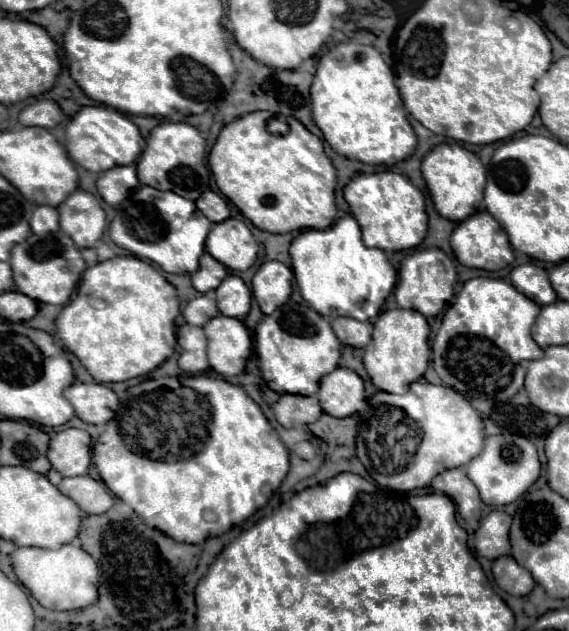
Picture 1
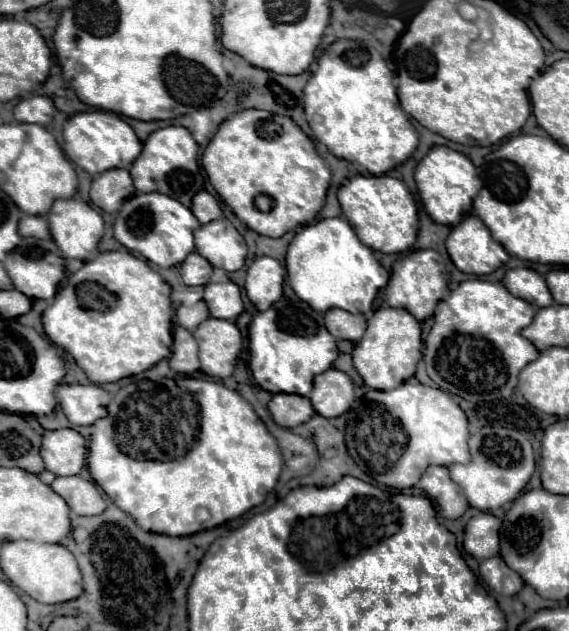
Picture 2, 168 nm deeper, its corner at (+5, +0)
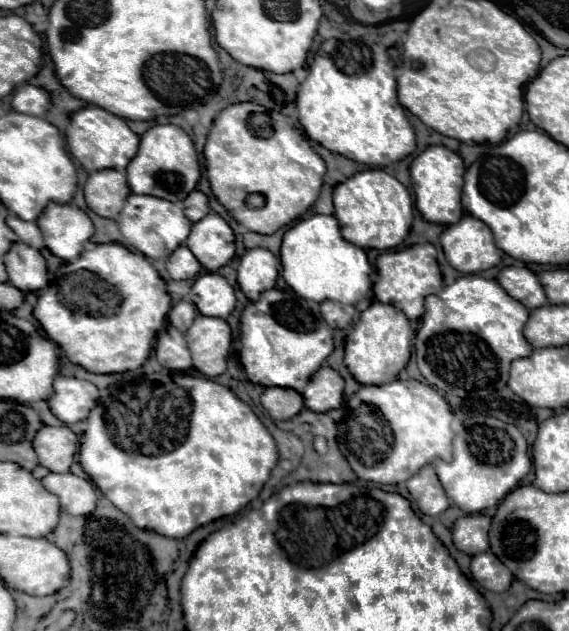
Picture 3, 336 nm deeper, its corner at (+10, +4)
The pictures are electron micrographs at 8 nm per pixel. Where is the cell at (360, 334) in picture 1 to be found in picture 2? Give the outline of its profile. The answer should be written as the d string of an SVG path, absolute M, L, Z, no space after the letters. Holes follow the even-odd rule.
M328 310L326 328L336 340L358 342L366 330L366 318L362 314L346 314L346 310Z

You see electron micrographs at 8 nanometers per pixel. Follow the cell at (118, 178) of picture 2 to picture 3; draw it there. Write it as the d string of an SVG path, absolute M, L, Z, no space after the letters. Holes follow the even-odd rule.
M119 170L91 172L85 184L87 206L103 218L115 218L129 194L131 190L127 186L127 178Z

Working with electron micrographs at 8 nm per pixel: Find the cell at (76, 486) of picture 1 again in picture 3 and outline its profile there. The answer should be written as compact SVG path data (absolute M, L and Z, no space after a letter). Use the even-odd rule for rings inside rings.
M51 472L41 482L49 492L53 492L59 498L61 510L67 514L73 514L73 516L89 514L95 508L95 502L97 502L95 486L85 478L79 478L71 472L65 472L65 474Z

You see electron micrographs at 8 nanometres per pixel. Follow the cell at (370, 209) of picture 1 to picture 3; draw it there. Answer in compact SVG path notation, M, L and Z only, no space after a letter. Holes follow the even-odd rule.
M363 170L347 182L337 184L333 190L333 204L343 238L359 248L395 248L407 238L413 222L413 200L409 190L385 170Z

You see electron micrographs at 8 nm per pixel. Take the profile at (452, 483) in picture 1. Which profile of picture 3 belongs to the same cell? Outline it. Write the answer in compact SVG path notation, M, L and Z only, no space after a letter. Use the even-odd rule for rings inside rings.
M423 466L413 478L409 478L407 490L415 498L419 510L427 516L437 516L451 506L449 498L445 498L445 490L441 490L441 482L431 466Z

